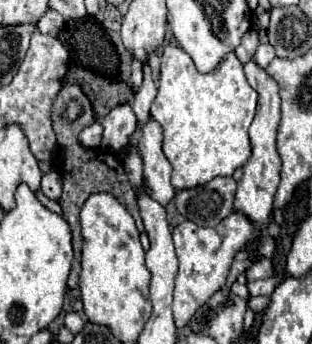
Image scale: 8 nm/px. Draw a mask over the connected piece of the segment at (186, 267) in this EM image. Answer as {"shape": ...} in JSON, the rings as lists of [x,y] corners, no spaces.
{"shape":[[[233,212],[215,228],[205,230],[205,232],[201,232],[201,228],[189,220],[175,226],[173,244],[175,244],[175,254],[179,260],[179,272],[175,280],[173,316],[175,316],[177,328],[185,328],[189,324],[189,318],[195,314],[195,310],[201,308],[219,288],[225,286],[233,256],[239,252],[241,246],[257,240],[259,234],[261,234],[259,226],[255,226],[241,212]]]}

